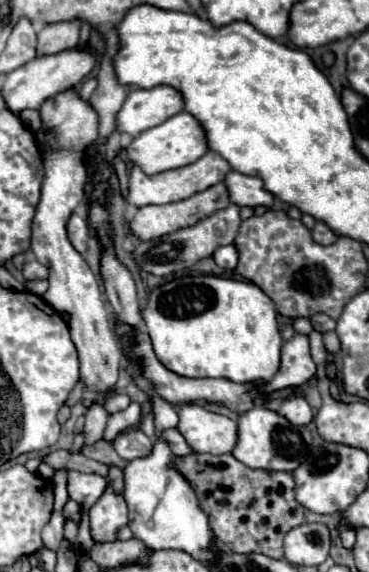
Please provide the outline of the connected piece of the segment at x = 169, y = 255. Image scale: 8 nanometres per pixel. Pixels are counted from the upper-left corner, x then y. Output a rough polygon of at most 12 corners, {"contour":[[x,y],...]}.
{"contour":[[236,204],[194,226],[138,242],[132,258],[154,276],[178,272],[238,234]]}

